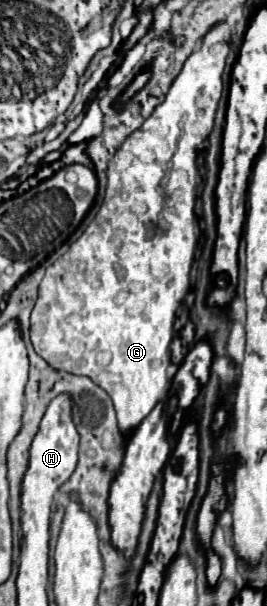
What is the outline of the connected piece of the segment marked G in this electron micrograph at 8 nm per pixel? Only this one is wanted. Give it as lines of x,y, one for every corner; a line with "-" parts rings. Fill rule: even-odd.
224,20
216,22
204,34
200,50
192,52
184,62
164,102
158,104
142,128
132,132
118,148
106,170
108,188
100,212
70,250
48,266
30,316
30,340
36,354
52,368
88,376
104,388
114,402
118,428
126,436
130,436
134,426
154,410
158,398
168,396
168,344
172,340
174,314
190,286
190,266
198,244
194,214
196,188
200,182
196,170
196,146
208,138
214,124
230,38
230,24

